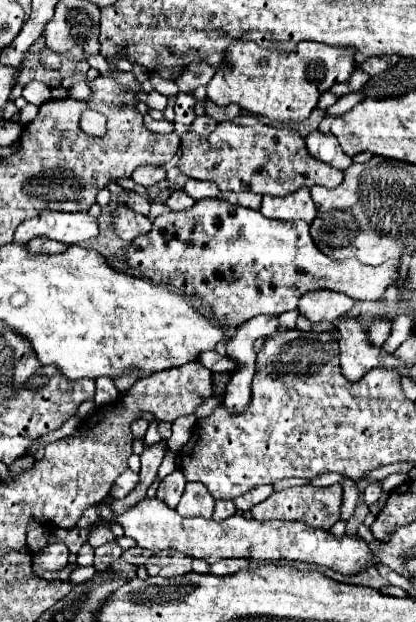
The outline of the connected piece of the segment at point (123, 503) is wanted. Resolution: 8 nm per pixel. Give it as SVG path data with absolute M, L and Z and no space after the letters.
M165 441L155 445L155 447L149 447L145 449L145 453L141 455L141 471L139 471L139 483L137 483L137 489L129 495L129 497L123 497L123 499L115 499L113 501L113 509L117 513L123 513L127 507L135 507L135 503L143 501L147 489L151 487L151 483L155 481L157 477L157 469L163 461L163 455L167 451L167 445Z

